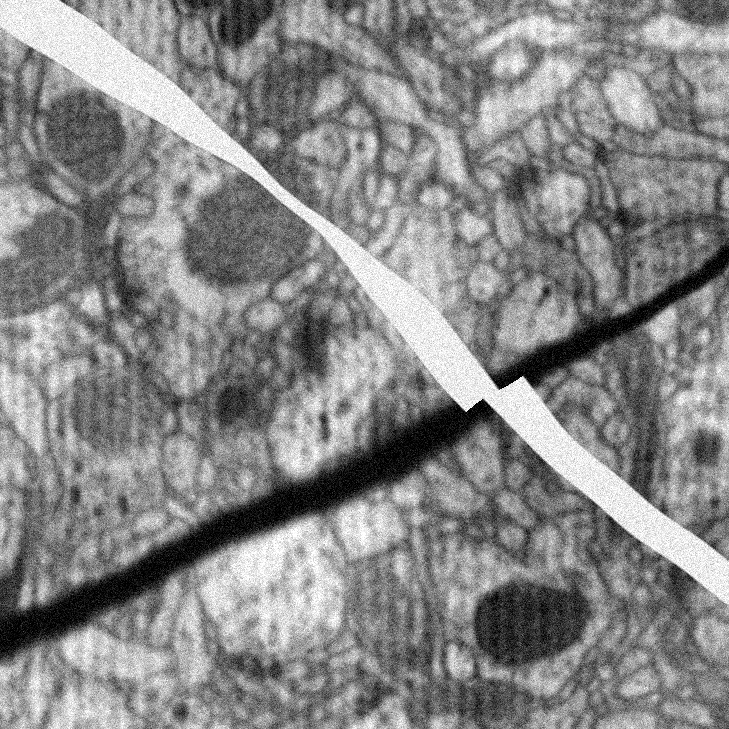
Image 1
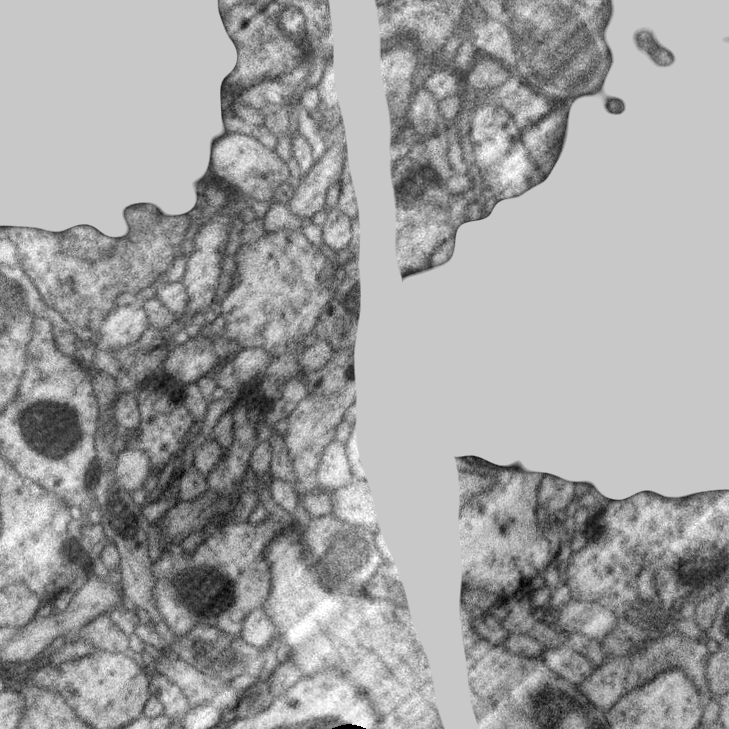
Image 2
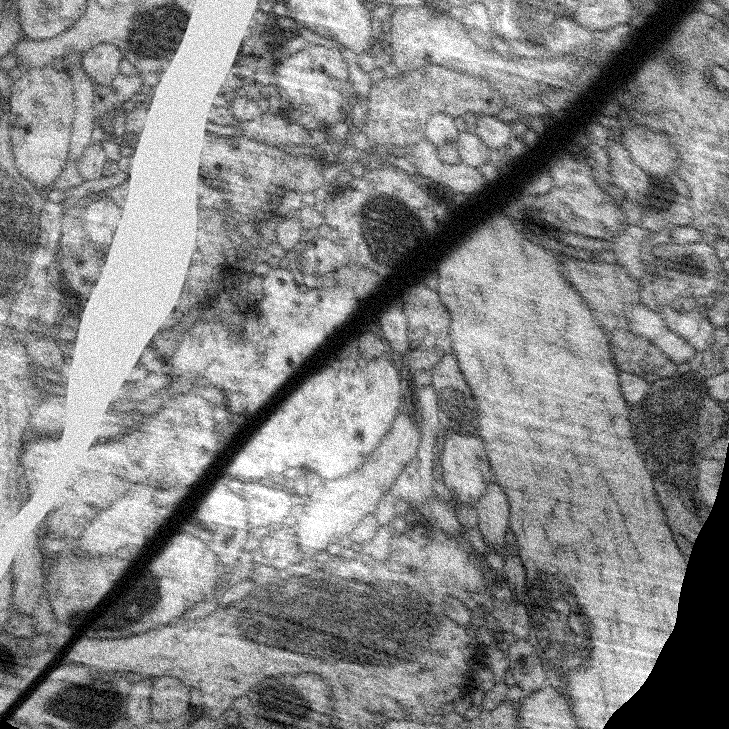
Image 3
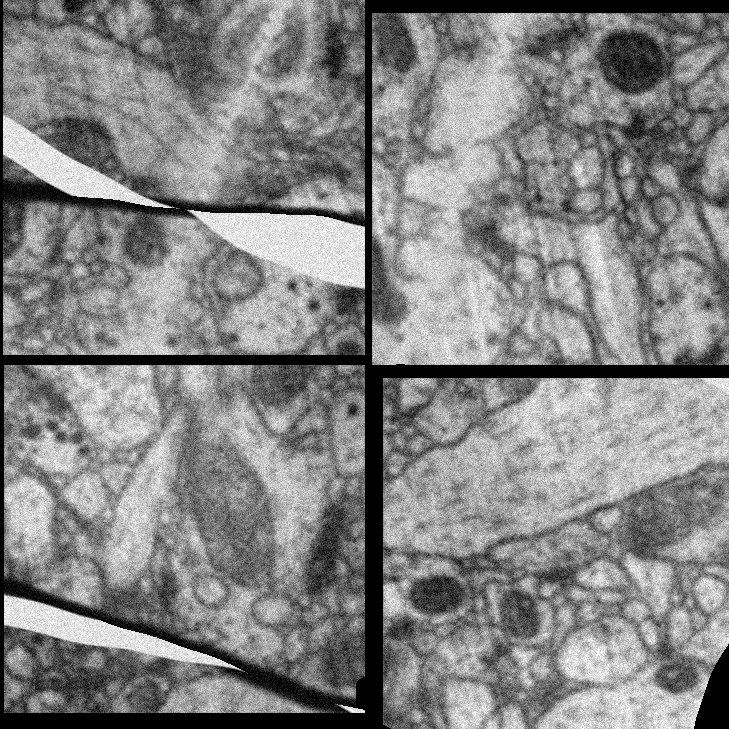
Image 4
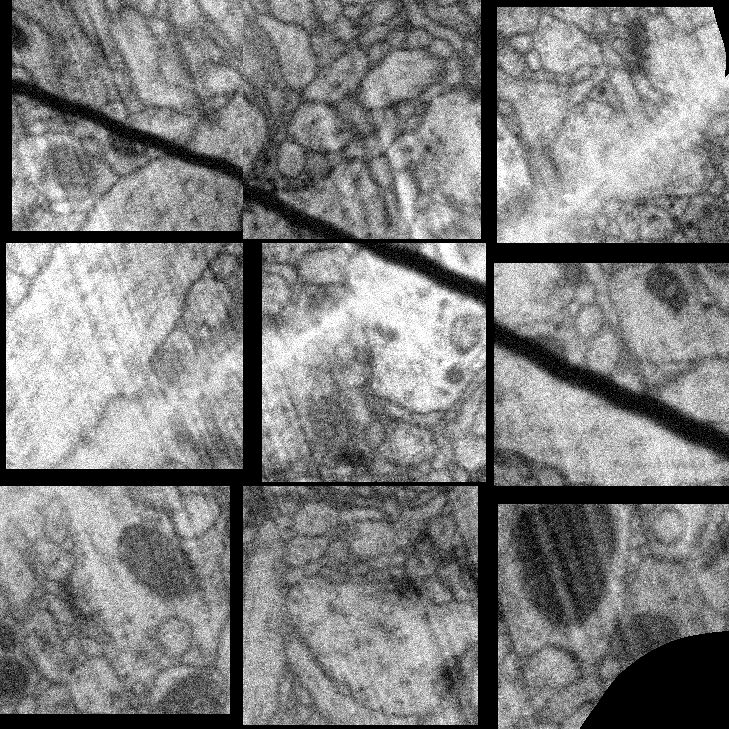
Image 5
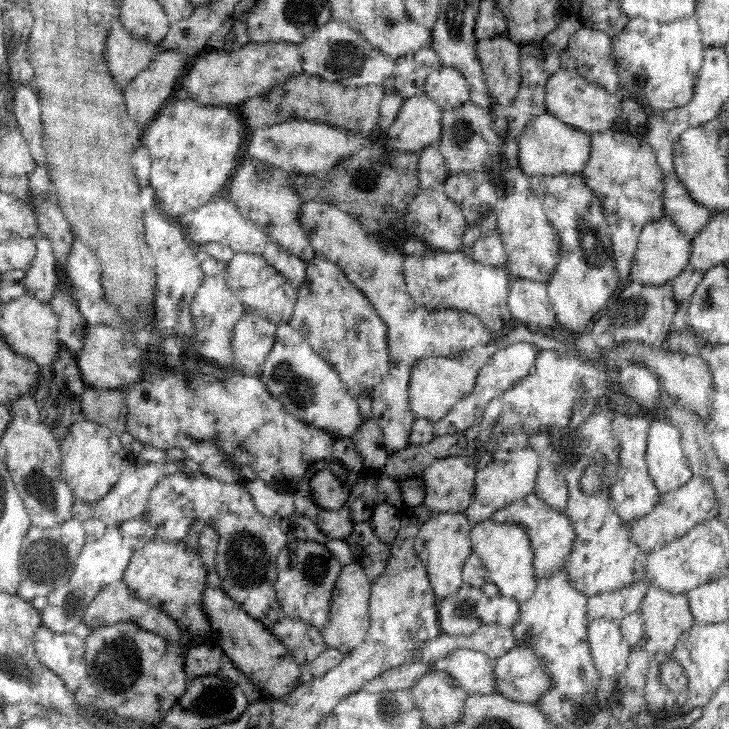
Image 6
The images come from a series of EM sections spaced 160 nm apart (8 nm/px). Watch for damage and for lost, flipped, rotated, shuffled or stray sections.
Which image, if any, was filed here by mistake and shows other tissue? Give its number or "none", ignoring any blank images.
6

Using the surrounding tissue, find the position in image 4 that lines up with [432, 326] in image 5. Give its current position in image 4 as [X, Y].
[282, 277]

